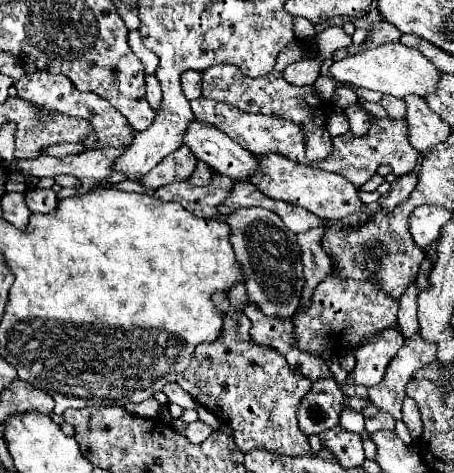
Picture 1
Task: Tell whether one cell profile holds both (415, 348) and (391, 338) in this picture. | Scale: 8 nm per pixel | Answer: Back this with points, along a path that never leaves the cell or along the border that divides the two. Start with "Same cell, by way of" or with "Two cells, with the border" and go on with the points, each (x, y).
Two cells, with the border (369, 387), (376, 386), (384, 378), (389, 362), (391, 362), (391, 360), (397, 355), (397, 352), (399, 352), (399, 350), (405, 345), (406, 339)

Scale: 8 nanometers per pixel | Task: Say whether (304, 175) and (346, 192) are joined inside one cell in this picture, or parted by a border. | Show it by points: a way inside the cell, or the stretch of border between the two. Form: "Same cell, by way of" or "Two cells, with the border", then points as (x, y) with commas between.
Same cell, by way of (325, 184)

